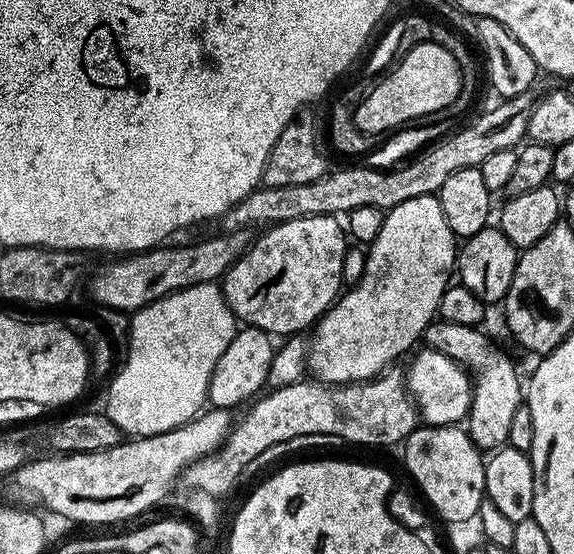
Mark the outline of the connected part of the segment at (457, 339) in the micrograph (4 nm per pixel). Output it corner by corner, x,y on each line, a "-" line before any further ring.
436,318
428,325
422,340
427,347
446,354
461,368
470,370
474,379
472,380
472,405
466,417
466,431
468,436
476,443
477,448
495,450
505,447
508,443
510,422
514,418
514,410
518,410
518,406
522,403
522,380
516,377
516,368
512,365
511,358
486,333
480,331
484,330
479,327
471,328
470,326
447,324
445,320

